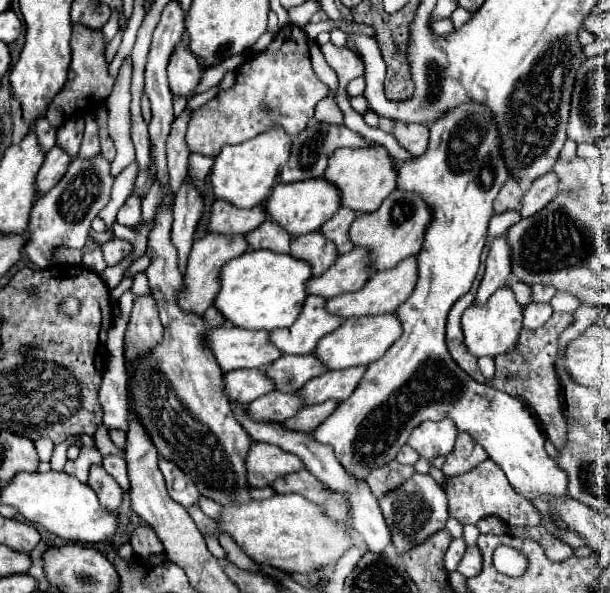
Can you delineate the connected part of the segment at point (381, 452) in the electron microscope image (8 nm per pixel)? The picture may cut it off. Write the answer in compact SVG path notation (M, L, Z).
M477 101L463 103L437 121L429 125L431 139L429 139L429 149L423 157L417 157L413 161L407 161L403 165L397 165L397 185L407 191L419 193L429 207L433 209L433 219L431 225L425 233L425 241L421 251L417 253L417 263L419 263L419 279L415 285L415 291L411 297L395 311L401 325L403 325L403 335L387 349L387 353L371 363L365 371L363 381L355 389L355 393L341 401L339 407L329 415L315 431L313 437L319 443L327 443L335 449L337 459L345 469L359 479L365 479L369 469L381 467L387 461L395 459L399 449L407 443L411 431L427 421L427 419L443 419L449 417L455 421L459 431L467 431L475 437L475 441L487 451L487 455L503 469L507 475L511 487L523 495L527 501L535 501L541 495L551 495L551 497L561 497L567 499L567 473L559 467L559 463L549 457L545 451L545 435L535 421L531 419L529 407L525 407L521 401L515 397L489 387L481 385L475 379L471 379L459 365L451 359L447 343L445 343L445 323L447 323L447 313L453 307L453 303L463 297L469 289L471 283L479 271L479 255L485 247L487 241L487 227L489 219L493 217L493 201L501 189L501 185L509 177L509 169L503 161L501 153L501 135L493 119L493 111Z

